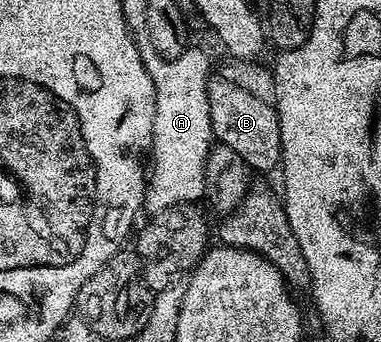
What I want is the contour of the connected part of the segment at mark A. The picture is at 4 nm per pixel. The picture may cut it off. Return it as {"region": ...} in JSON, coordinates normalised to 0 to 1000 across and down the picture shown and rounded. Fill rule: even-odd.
{"region":[[[388,126],[370,132],[373,178],[378,193],[388,205],[388,216],[399,228],[399,251],[404,254],[404,272],[409,275],[409,310],[404,313],[404,415],[399,424],[399,468],[404,456],[404,491],[399,480],[399,500],[388,515],[388,535],[383,541],[383,594],[378,599],[386,623],[402,626],[409,620],[428,620],[441,614],[451,602],[472,602],[475,596],[507,596],[528,588],[541,570],[541,477],[546,474],[546,450],[556,430],[556,412],[562,409],[562,383],[556,380],[556,357],[551,354],[551,322],[546,316],[546,225],[551,211],[551,175],[528,152],[525,143],[509,140],[512,135],[491,137],[483,158],[472,158],[462,170],[444,175],[430,170],[420,158],[409,158],[399,146],[399,135]]]}

